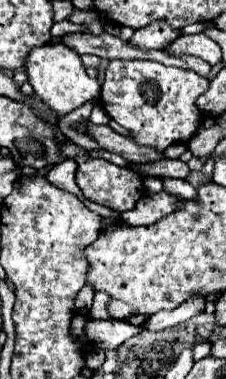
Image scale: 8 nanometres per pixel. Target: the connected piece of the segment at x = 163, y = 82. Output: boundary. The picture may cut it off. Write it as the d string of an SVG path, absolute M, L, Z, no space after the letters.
M112 60L106 68L106 80L100 90L100 106L106 114L116 120L120 126L128 128L134 134L136 144L152 146L156 150L166 150L170 144L188 142L198 130L198 122L202 118L196 108L196 98L208 90L208 80L198 76L194 70L182 70L172 66L162 66L152 60Z

